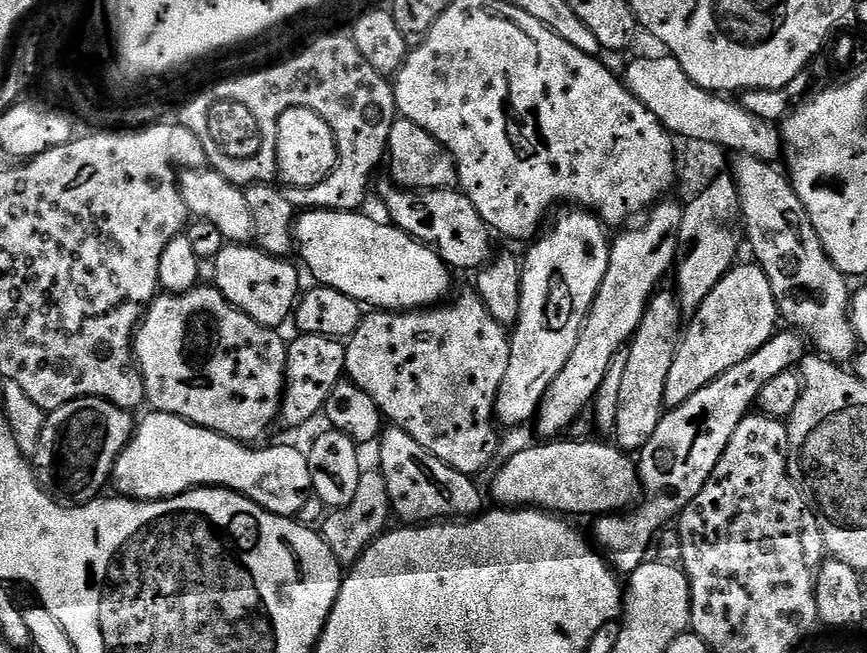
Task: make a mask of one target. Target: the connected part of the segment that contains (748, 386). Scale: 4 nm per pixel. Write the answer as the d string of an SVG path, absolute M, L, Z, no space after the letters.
M777 331L760 349L750 354L744 361L738 362L732 369L726 370L716 380L710 381L705 388L698 390L686 402L665 411L663 418L658 422L658 430L654 430L654 438L650 438L650 442L646 442L646 446L638 453L642 499L631 510L595 517L593 524L596 525L593 526L592 532L590 531L595 547L603 553L609 565L617 573L630 574L634 570L638 570L638 566L649 559L648 547L651 546L656 531L663 524L670 523L671 520L673 523L702 490L702 486L710 478L714 466L718 466L718 458L722 458L722 454L730 442L730 434L734 434L734 430L738 430L738 422L742 422L745 416L749 415L751 408L748 407L751 404L753 407L757 403L762 386L766 386L766 382L770 382L770 378L778 378L778 374L789 371L793 366L801 363L802 357L805 355L805 341L795 331L784 331L788 332Z

